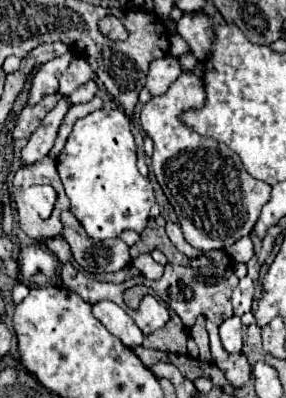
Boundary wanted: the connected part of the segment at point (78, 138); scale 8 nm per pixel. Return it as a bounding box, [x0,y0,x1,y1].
[56,109,154,239]

